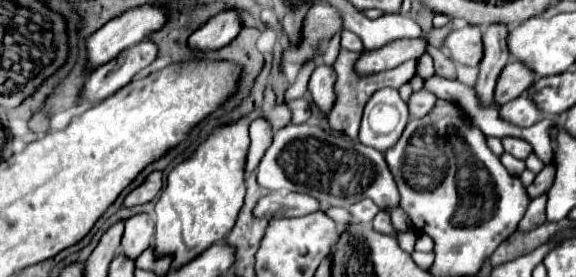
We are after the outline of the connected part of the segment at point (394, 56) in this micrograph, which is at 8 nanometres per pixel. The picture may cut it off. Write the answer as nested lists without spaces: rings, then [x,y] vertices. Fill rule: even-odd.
[[[426,36],[412,38],[412,40],[396,40],[384,46],[382,50],[374,50],[374,52],[366,50],[360,56],[360,62],[356,62],[356,68],[360,70],[360,74],[390,70],[400,66],[406,60],[412,60],[412,58],[418,60],[422,54],[426,54],[426,48],[428,48]]]

